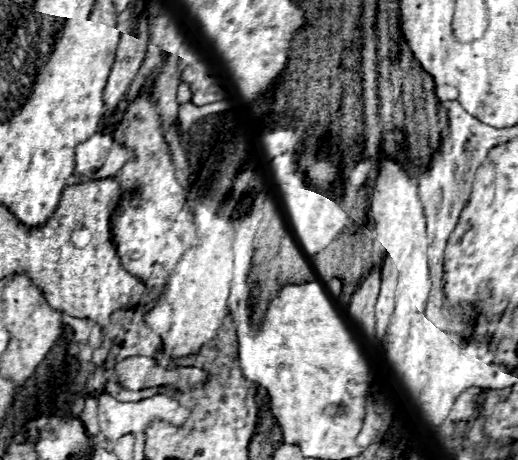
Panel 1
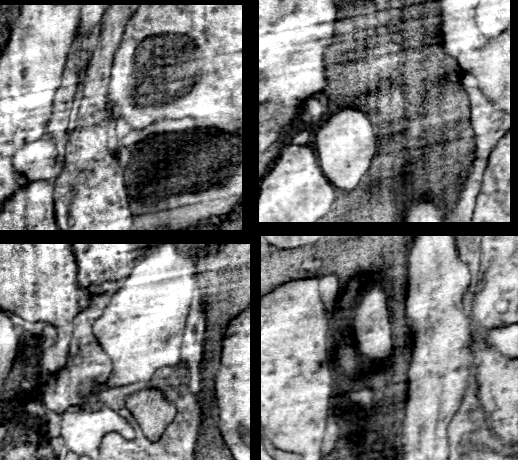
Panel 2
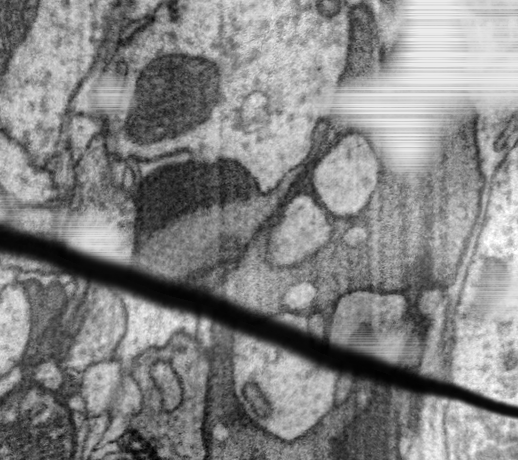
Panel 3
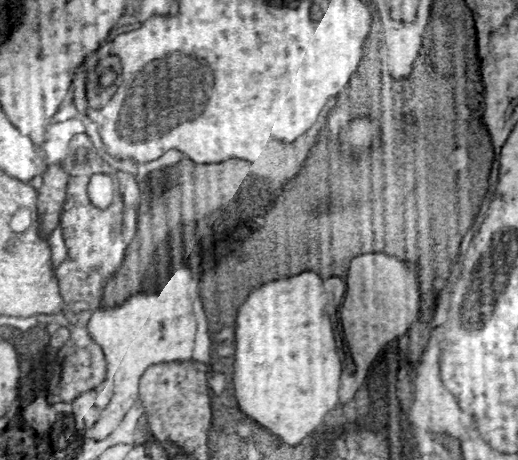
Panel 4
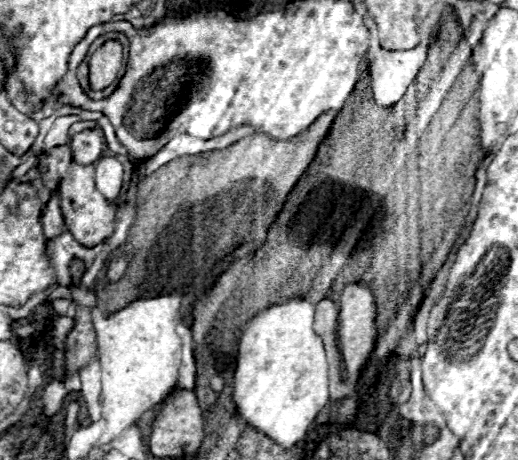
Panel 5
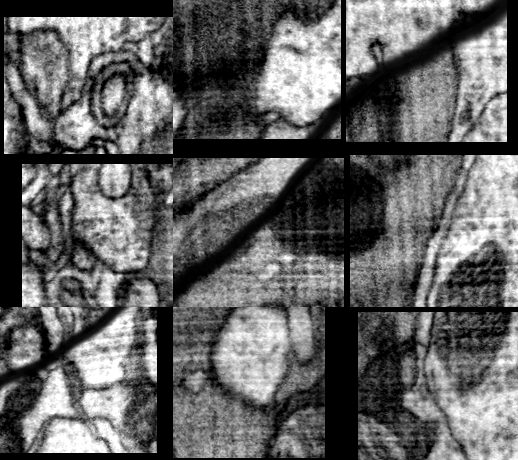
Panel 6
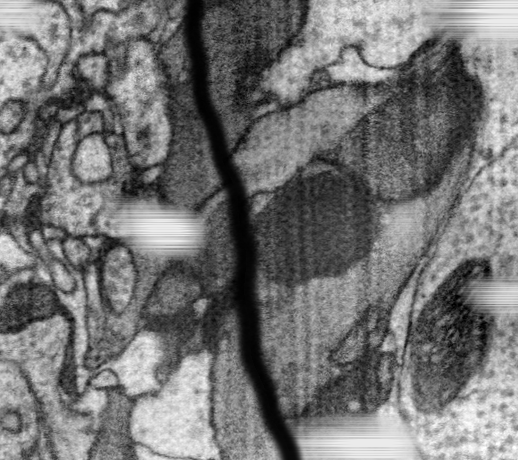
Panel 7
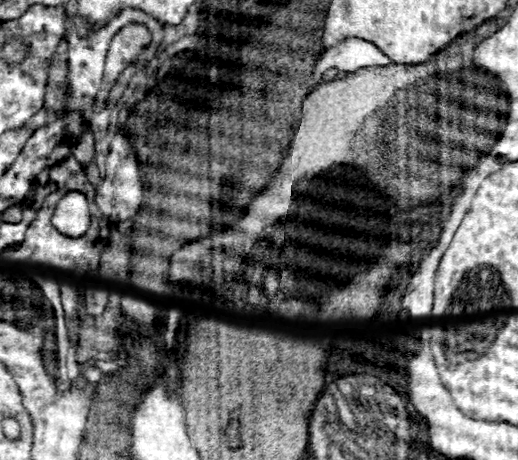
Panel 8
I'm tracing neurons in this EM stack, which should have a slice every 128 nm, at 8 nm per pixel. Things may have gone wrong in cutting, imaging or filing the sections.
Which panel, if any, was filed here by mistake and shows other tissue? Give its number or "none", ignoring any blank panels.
none

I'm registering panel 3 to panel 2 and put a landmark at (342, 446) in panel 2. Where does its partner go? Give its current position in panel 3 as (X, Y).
(348, 411)

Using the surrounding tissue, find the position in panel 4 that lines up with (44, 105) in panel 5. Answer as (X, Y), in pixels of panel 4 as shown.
(36, 119)

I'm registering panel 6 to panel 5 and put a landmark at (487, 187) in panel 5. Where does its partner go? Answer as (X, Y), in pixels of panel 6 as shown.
(480, 172)

